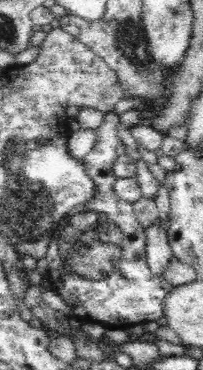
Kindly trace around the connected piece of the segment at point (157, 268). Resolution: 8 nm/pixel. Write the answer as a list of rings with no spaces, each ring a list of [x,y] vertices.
[[[158,220],[156,224],[145,229],[147,263],[151,271],[158,276],[163,276],[164,270],[168,268],[170,258],[174,256],[168,240],[168,227],[168,220],[165,222]]]

